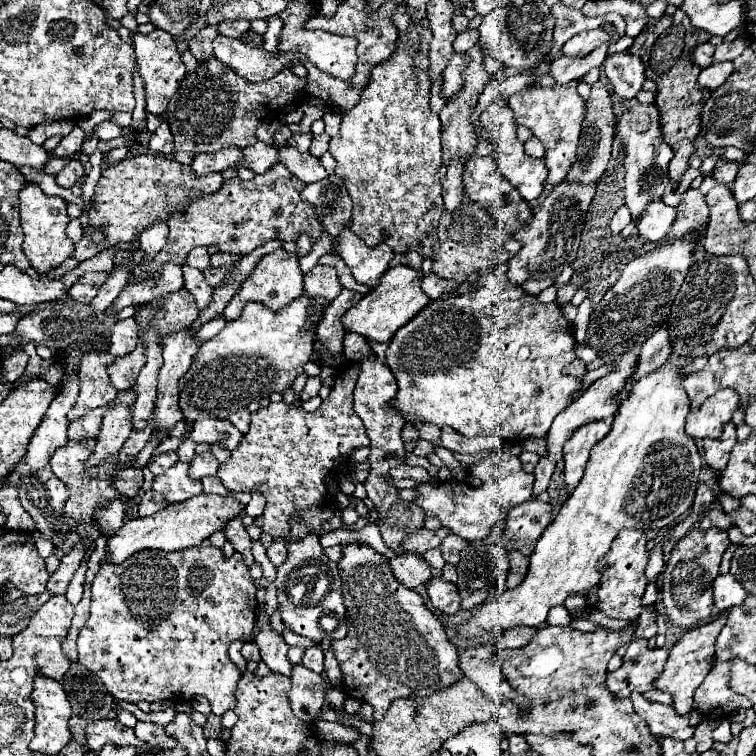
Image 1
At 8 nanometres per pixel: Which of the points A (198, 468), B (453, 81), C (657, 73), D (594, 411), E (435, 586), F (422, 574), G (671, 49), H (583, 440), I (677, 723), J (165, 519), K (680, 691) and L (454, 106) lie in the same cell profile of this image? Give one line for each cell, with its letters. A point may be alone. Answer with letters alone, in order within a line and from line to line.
A
B
C G
D
E
F
H
I
J
K
L

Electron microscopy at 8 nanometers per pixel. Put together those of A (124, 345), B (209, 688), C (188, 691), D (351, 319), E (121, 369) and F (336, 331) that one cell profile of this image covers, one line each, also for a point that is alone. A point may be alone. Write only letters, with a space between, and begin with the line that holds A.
A
B C
D
E
F

